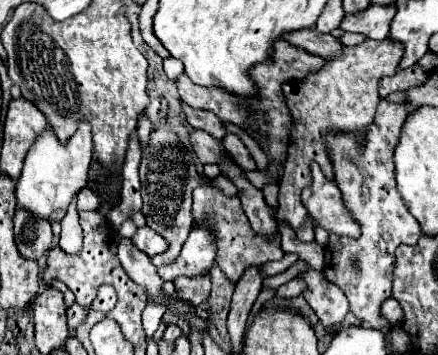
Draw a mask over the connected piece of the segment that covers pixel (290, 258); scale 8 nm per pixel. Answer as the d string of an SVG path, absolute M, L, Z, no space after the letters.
M286 253L283 259L279 261L266 262L266 264L260 268L260 276L262 276L262 278L268 278L268 276L276 276L276 274L284 272L298 259L299 257L296 254Z

